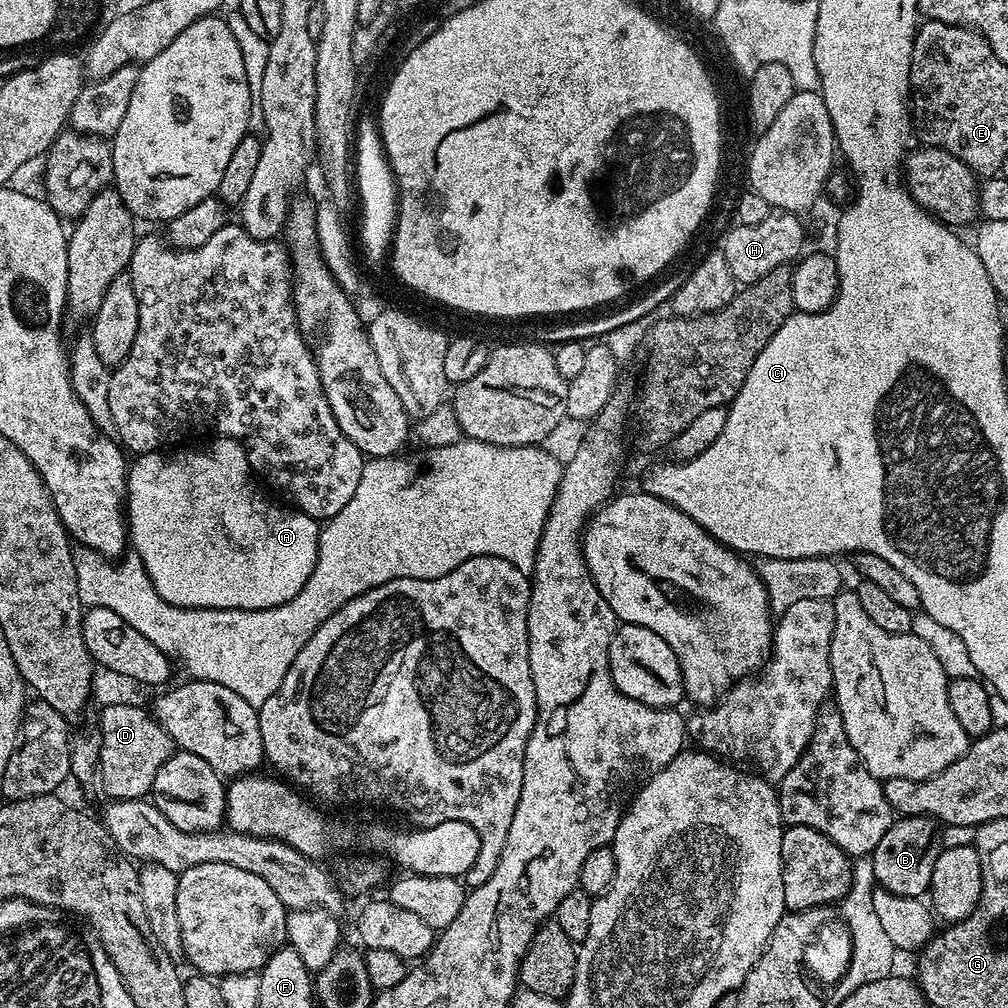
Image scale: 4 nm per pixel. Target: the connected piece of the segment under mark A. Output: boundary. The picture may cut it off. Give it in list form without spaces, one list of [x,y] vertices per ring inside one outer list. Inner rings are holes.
[[[216,438],[213,441],[205,452],[188,452],[185,456],[172,456],[169,460],[159,451],[145,452],[137,455],[133,459],[136,460],[133,464],[131,461],[126,472],[128,477],[126,532],[130,537],[130,548],[140,555],[140,560],[144,563],[144,572],[148,575],[149,582],[147,581],[147,583],[150,585],[151,591],[175,608],[244,608],[246,610],[276,608],[280,604],[285,604],[290,598],[294,598],[298,594],[298,590],[302,590],[302,586],[310,578],[316,565],[321,525],[314,516],[308,516],[299,510],[287,512],[286,509],[279,508],[278,505],[271,504],[268,500],[263,500],[252,489],[253,477],[250,475],[248,459],[243,454],[236,454],[232,460],[233,441],[227,438]]]

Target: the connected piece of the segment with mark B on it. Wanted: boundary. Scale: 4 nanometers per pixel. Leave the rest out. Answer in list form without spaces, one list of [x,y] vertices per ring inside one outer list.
[[[900,816],[893,819],[871,853],[875,883],[894,896],[923,897],[931,889],[932,867],[937,857],[937,853],[932,852],[935,827],[937,825],[927,816]]]

